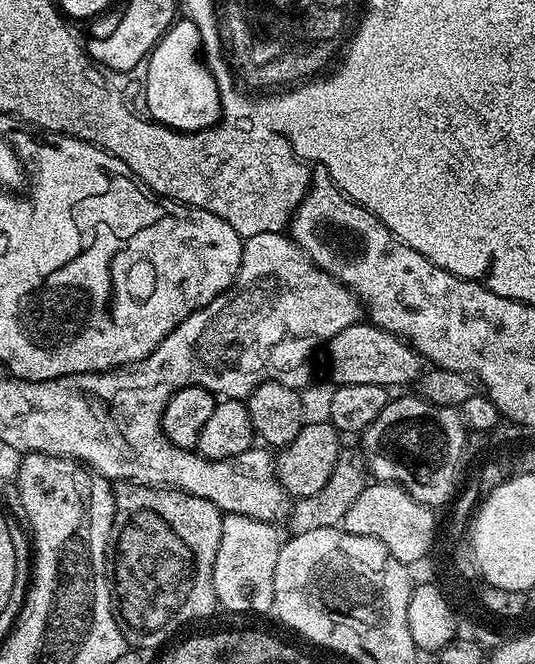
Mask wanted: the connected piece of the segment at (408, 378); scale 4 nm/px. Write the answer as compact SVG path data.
M357 322L346 326L346 330L328 341L326 351L332 359L332 376L337 385L377 384L392 390L395 389L395 384L412 384L422 375L421 356L405 340L377 328L371 322Z

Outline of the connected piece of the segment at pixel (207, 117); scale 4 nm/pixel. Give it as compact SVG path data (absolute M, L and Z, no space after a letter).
M187 18L175 21L158 41L150 55L148 79L144 88L147 115L176 132L200 132L217 124L222 117L222 102L216 78L201 62L201 34Z

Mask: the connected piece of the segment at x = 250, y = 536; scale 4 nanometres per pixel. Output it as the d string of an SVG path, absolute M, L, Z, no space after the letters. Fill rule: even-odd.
M227 513L222 518L222 538L214 558L214 590L217 605L225 613L272 612L274 599L274 566L278 566L278 550L282 535L275 523L242 514Z

